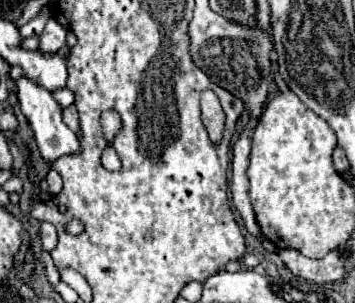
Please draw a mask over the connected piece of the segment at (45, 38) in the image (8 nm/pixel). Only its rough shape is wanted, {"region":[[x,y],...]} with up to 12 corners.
{"region":[[48,18],[40,34],[40,52],[58,52],[66,44],[66,28]]}

